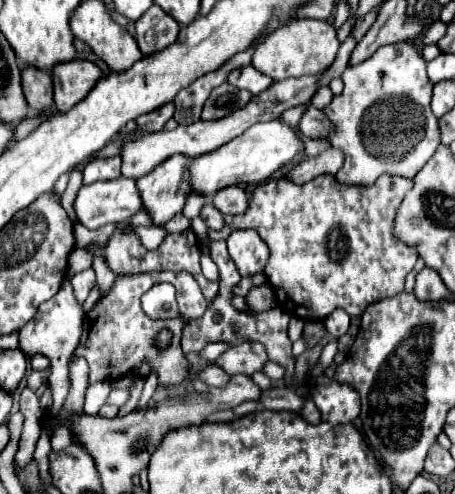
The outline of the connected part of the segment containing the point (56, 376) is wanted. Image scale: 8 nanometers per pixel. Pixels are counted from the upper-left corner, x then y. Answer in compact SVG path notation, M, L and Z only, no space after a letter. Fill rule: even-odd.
M65 278L63 284L57 294L43 302L37 316L33 320L29 320L29 324L25 324L25 328L19 330L19 350L25 356L35 356L35 354L43 354L51 360L51 376L49 376L49 388L53 390L53 404L50 408L50 413L55 415L61 406L65 404L67 392L69 392L69 358L75 352L79 338L81 338L81 326L83 326L83 306L75 300L73 290L71 290L71 283L69 279Z

